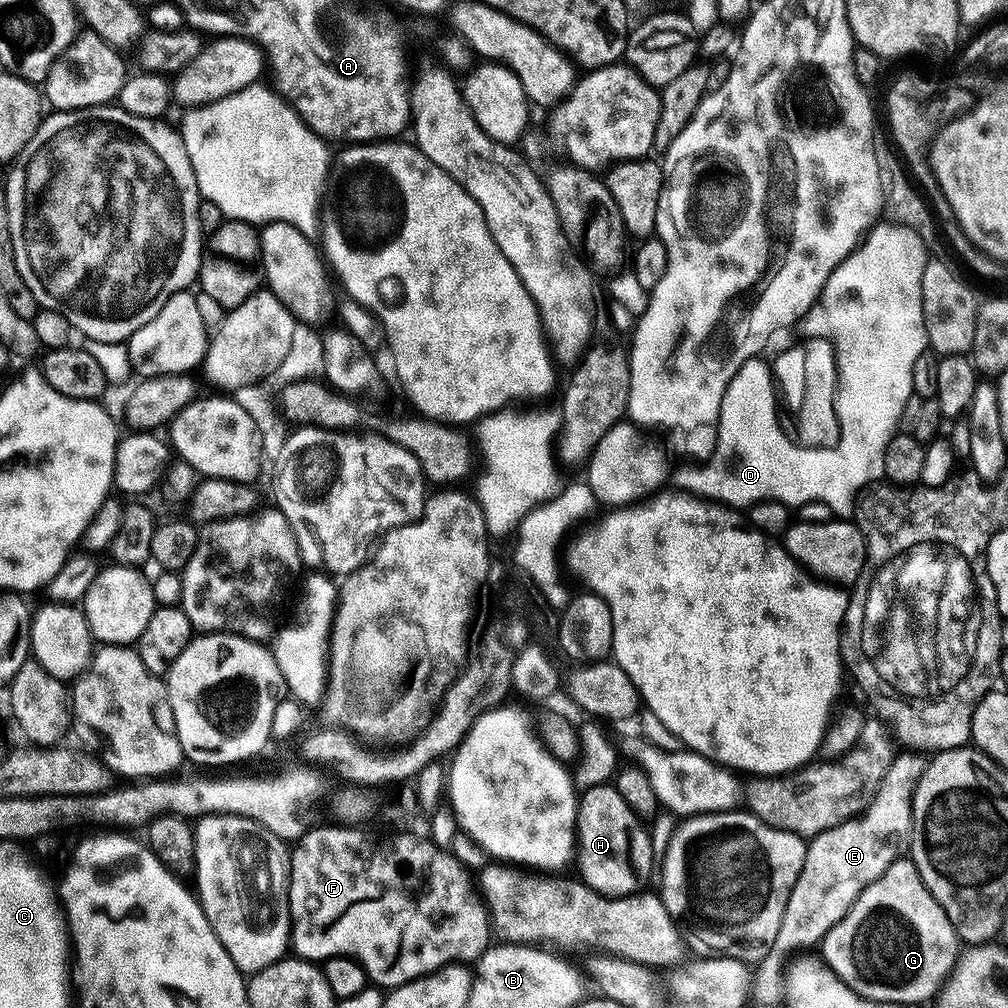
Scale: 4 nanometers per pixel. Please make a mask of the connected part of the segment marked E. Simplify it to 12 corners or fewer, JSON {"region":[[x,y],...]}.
{"region":[[895,755],[863,812],[813,837],[764,966],[823,941],[911,833],[925,761]]}

